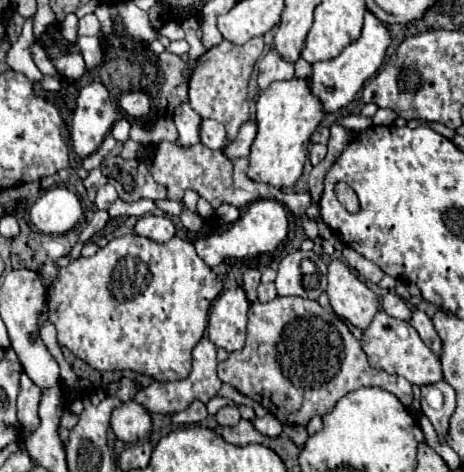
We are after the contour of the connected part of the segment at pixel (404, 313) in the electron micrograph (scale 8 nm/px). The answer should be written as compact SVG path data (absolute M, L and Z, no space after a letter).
M387 293L383 297L383 311L387 315L397 317L397 319L403 319L403 321L409 321L411 319L411 309L407 307L407 303L397 293Z

